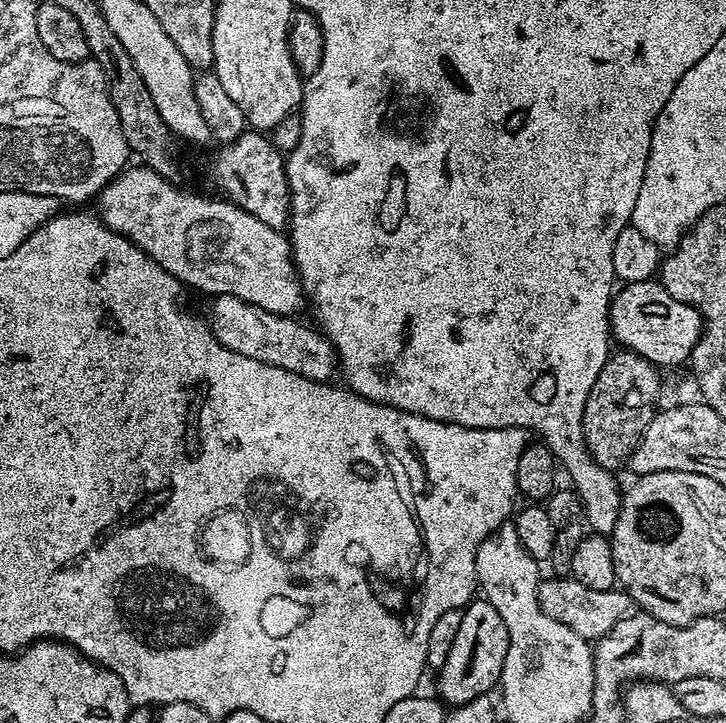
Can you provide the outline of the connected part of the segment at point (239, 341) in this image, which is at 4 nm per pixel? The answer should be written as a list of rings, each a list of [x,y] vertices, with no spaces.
[[[230,294],[217,296],[211,303],[210,327],[214,338],[218,338],[218,342],[228,350],[234,350],[234,354],[246,354],[246,358],[302,374],[302,378],[317,382],[331,381],[332,375],[337,375],[336,348],[315,327],[307,328],[291,316],[270,314],[270,310],[242,302],[242,298]]]

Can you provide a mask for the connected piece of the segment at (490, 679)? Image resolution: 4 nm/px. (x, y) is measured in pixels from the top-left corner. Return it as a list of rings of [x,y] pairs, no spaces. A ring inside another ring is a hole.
[[[476,598],[463,609],[463,614],[462,626],[458,626],[458,634],[454,634],[454,646],[450,646],[450,654],[438,669],[437,676],[440,677],[436,680],[435,691],[448,706],[461,705],[479,696],[489,695],[491,688],[497,687],[506,658],[506,622],[502,622],[498,610],[494,610],[488,600]]]

